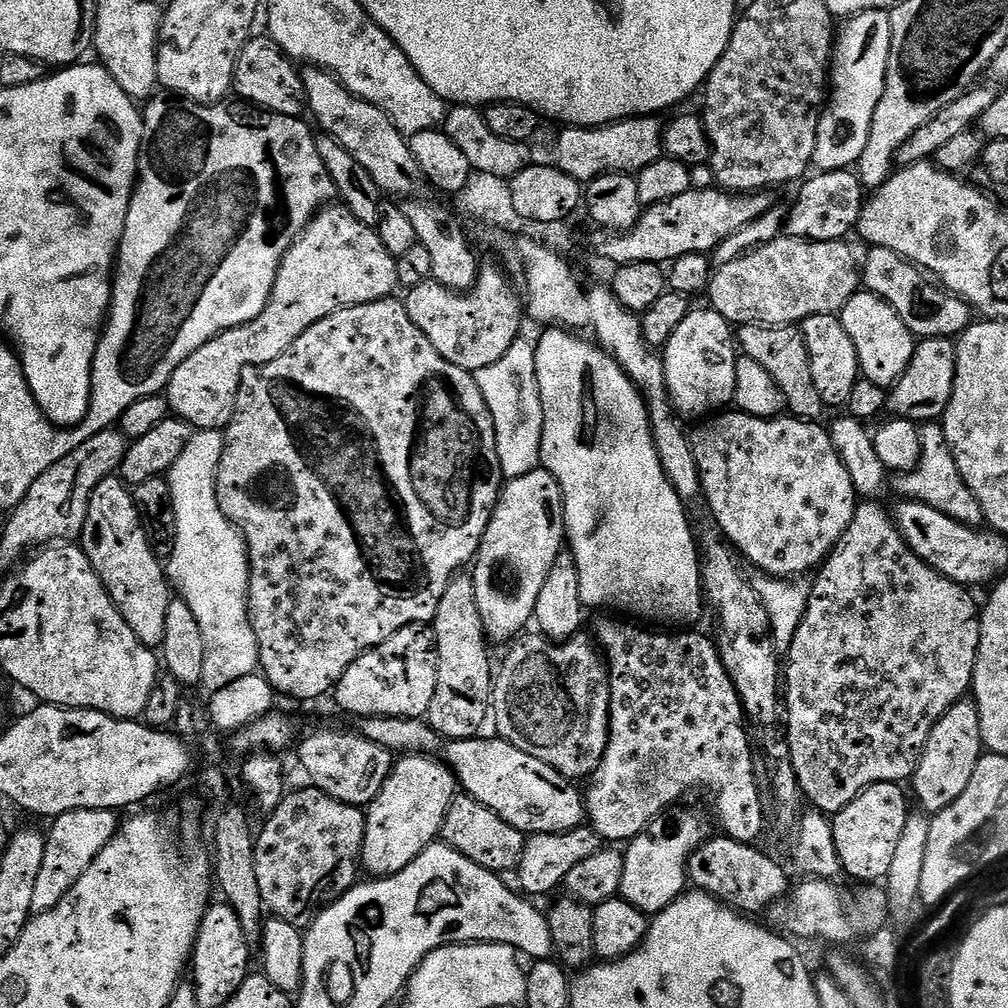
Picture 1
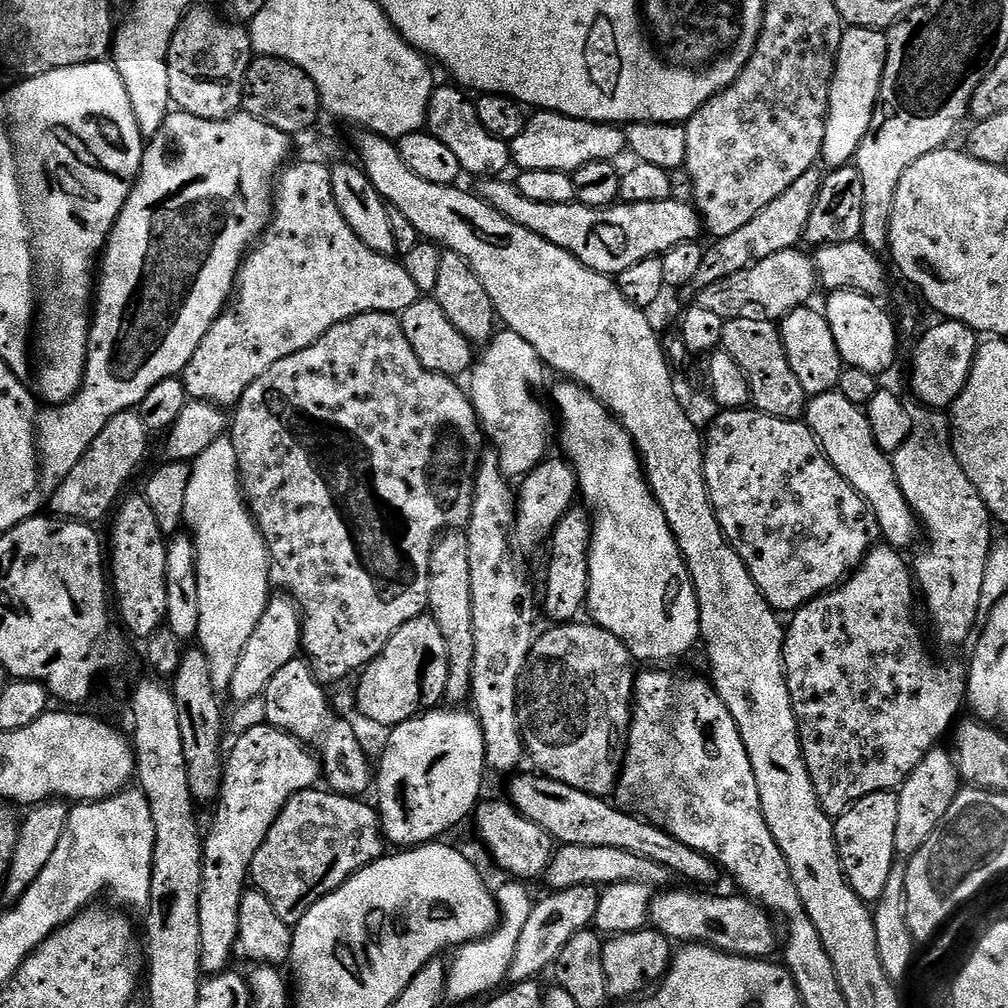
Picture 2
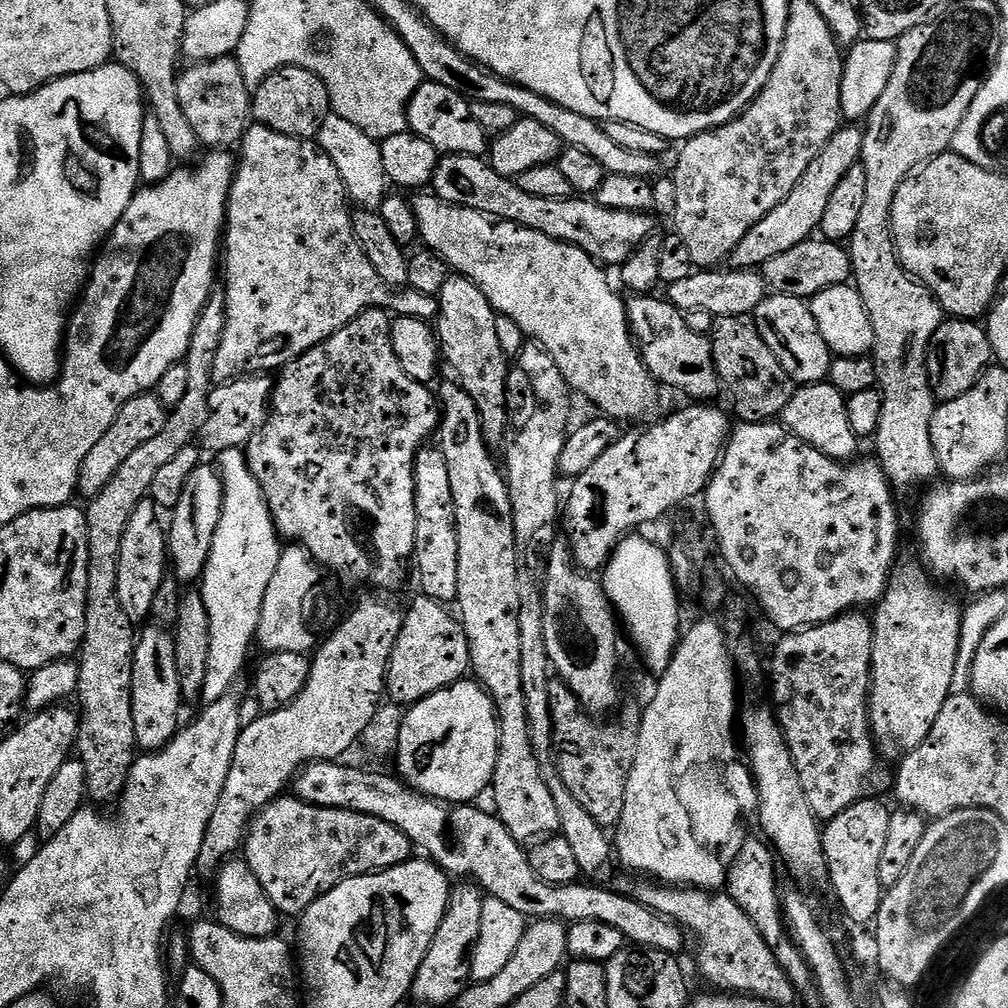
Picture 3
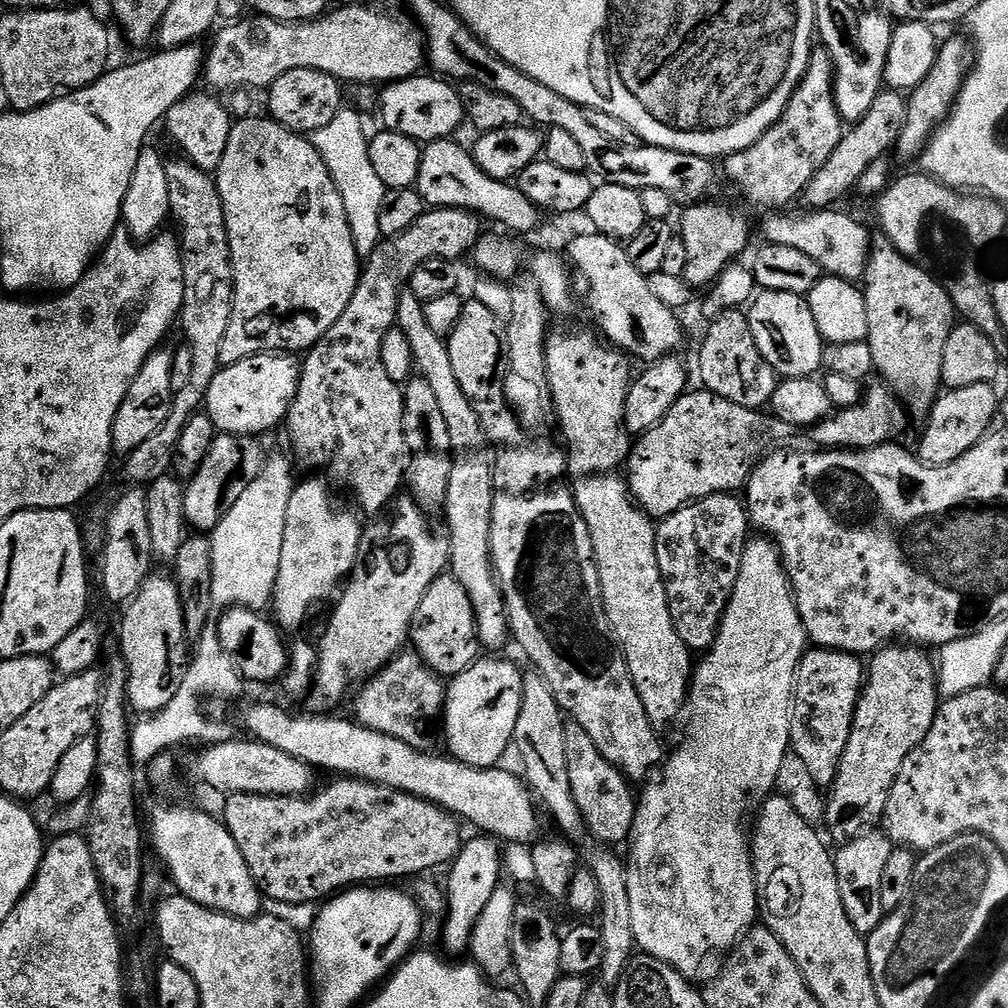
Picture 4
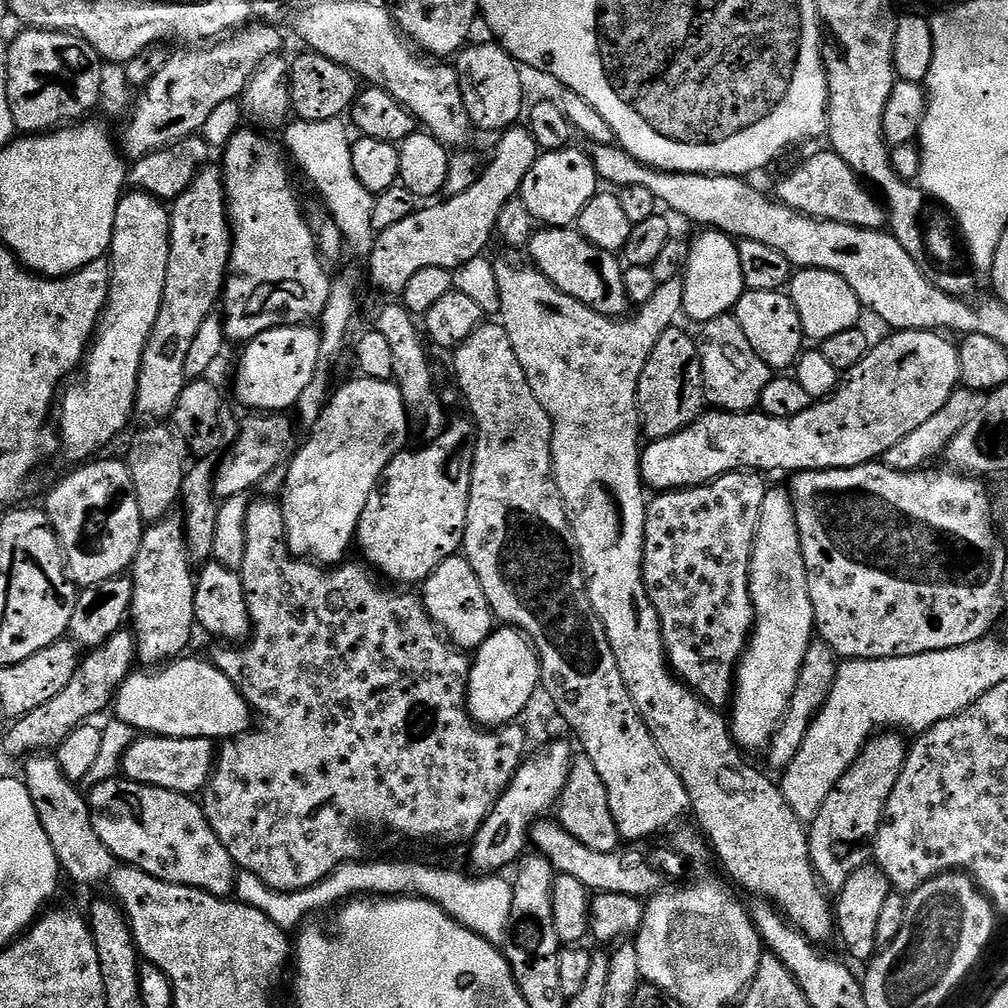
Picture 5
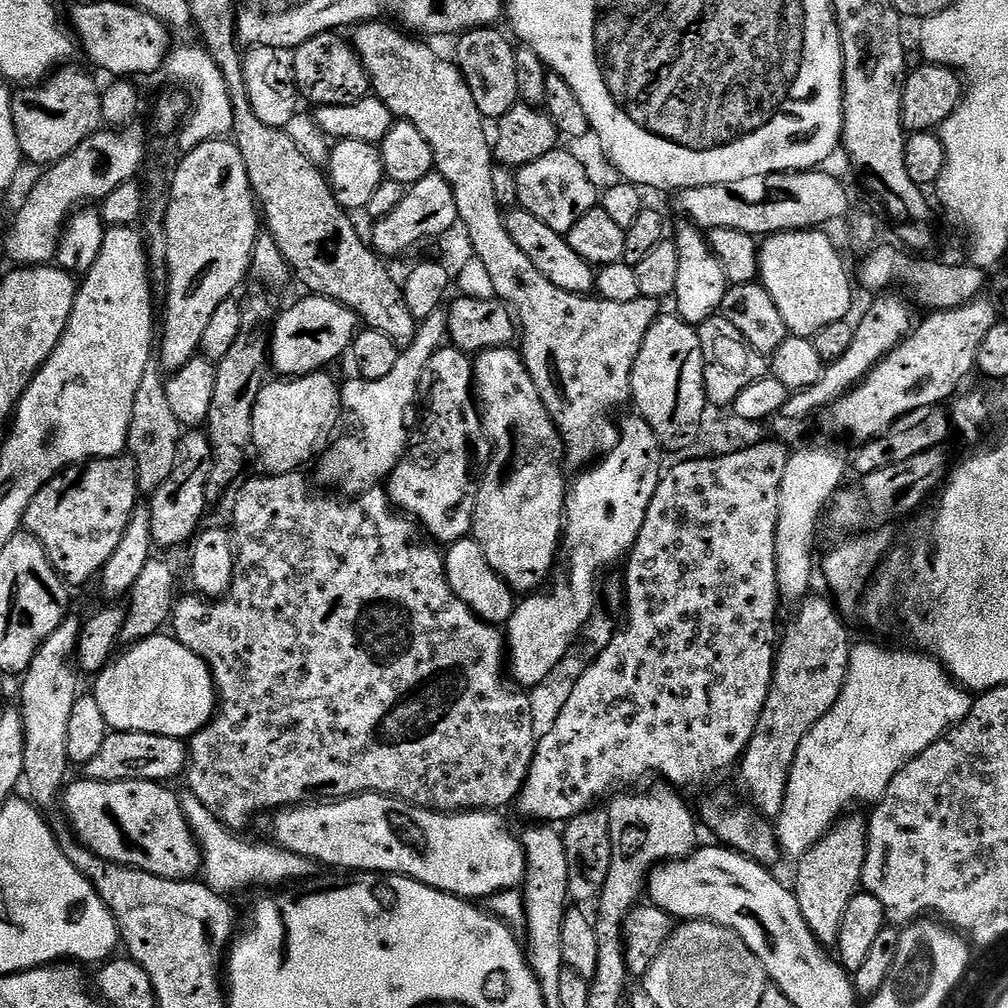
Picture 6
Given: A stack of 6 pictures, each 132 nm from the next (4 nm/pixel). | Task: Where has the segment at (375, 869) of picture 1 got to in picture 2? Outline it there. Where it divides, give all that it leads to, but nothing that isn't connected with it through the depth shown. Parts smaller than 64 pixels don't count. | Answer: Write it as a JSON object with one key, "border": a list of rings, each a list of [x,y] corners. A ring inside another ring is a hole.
{"border":[[[437,706],[421,712],[412,719],[395,725],[384,744],[384,753],[374,772],[375,807],[380,814],[380,828],[389,845],[397,844],[400,850],[419,848],[421,844],[439,841],[451,828],[456,828],[464,819],[471,817],[482,799],[486,773],[486,750],[482,738],[482,726],[475,711],[463,712],[463,707]]]}

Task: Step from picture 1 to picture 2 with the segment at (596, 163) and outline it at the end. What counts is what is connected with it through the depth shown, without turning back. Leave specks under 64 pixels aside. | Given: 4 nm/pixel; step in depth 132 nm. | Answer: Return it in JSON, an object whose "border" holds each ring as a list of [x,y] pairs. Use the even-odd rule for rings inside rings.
{"border":[[[560,112],[535,113],[536,117],[525,123],[522,134],[510,141],[512,159],[517,169],[554,170],[572,174],[588,163],[616,162],[620,155],[625,155],[626,141],[624,128],[612,122],[595,120],[575,120]]]}

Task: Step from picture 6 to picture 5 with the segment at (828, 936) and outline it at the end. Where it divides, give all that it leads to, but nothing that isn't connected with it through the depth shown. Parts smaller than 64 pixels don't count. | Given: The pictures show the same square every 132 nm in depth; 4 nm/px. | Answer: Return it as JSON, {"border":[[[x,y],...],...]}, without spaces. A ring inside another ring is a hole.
{"border":[[[884,730],[873,735],[872,739],[860,749],[855,761],[826,794],[826,802],[818,814],[807,825],[808,850],[810,862],[816,871],[816,877],[829,893],[838,894],[846,884],[846,878],[869,863],[872,856],[872,842],[876,831],[884,820],[886,802],[898,782],[898,774],[908,757],[909,745],[899,731]]]}

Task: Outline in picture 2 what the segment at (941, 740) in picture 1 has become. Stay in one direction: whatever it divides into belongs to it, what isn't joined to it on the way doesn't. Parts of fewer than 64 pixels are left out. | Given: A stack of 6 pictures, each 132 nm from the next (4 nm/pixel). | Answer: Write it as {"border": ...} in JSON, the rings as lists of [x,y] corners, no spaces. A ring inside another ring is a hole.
{"border":[[[944,746],[930,749],[898,789],[898,826],[894,829],[897,857],[910,858],[922,850],[926,838],[930,838],[930,834],[938,830],[938,822],[946,818],[946,810],[950,810],[961,787],[962,777],[956,768],[955,755]]]}

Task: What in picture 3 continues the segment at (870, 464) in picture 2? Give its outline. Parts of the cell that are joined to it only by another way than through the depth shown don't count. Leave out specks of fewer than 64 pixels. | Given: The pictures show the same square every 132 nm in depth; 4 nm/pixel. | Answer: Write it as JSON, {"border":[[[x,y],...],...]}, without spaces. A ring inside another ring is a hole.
{"border":[[[825,382],[797,387],[784,407],[782,423],[798,438],[812,444],[820,452],[833,456],[836,460],[848,462],[857,455],[855,452],[858,443],[857,434],[850,426],[851,417],[848,412],[848,397],[833,384]]]}

